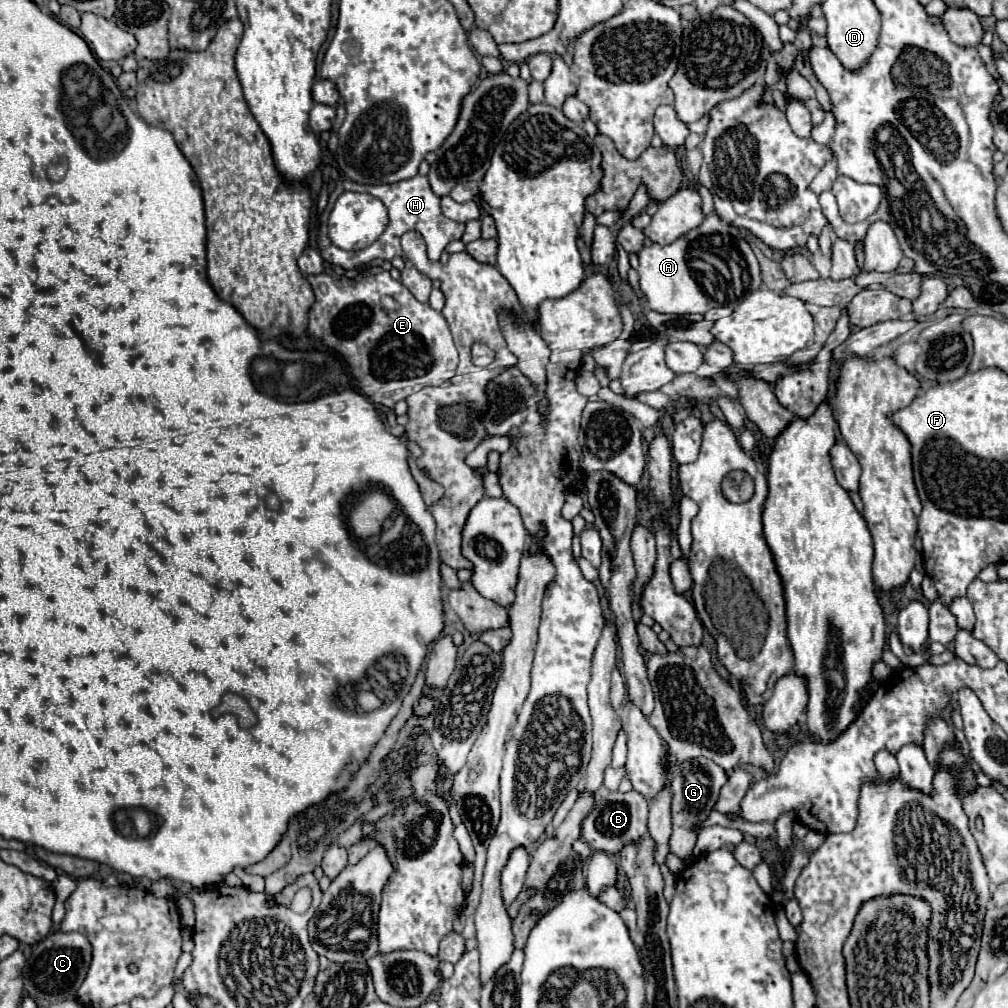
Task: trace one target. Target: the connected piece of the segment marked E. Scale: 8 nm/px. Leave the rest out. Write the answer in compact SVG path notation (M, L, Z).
M387 271L365 275L359 281L327 273L309 275L307 281L315 293L315 303L309 309L309 333L347 359L359 391L373 403L391 409L397 401L407 399L425 385L441 385L455 375L459 359L445 317L429 303L419 303L411 291L401 281L395 281Z

